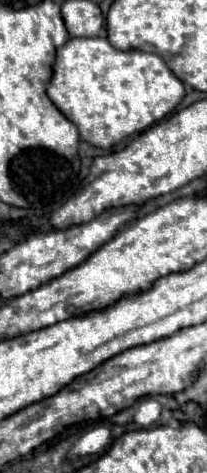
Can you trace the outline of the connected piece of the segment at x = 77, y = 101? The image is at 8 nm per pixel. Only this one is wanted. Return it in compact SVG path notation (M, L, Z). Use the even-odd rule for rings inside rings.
M69 38L65 46L59 48L53 78L47 86L47 96L53 104L79 128L79 134L85 142L111 150L125 138L135 132L143 132L155 122L163 120L171 114L185 96L183 82L167 68L165 60L157 54L141 52L141 50L115 50L107 38Z

